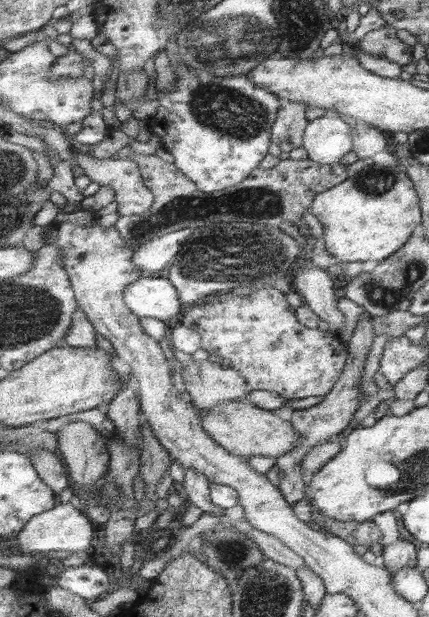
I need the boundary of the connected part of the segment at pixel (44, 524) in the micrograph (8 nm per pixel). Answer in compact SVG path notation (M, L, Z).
M77 500L58 504L54 509L34 516L21 533L17 535L17 542L22 553L53 553L53 551L69 551L84 553L92 547L94 541L94 525L92 520L81 509Z

